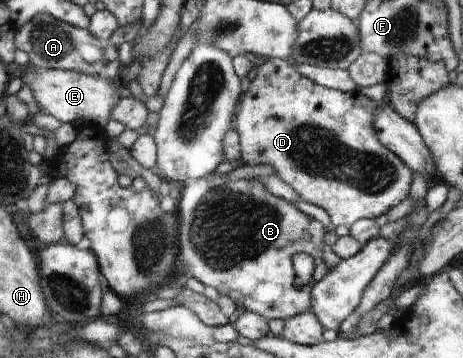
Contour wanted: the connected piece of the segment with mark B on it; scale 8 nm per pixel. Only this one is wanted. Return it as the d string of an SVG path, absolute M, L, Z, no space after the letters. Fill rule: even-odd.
M216 174L210 177L203 177L202 179L193 180L190 179L188 182L183 184L184 189L182 190L182 196L180 196L177 202L177 211L180 216L180 261L183 266L188 268L192 272L193 278L200 281L205 287L214 288L219 295L229 296L236 304L242 304L246 311L250 313L254 312L259 316L262 316L266 321L271 319L282 319L286 321L287 319L292 319L294 316L300 315L301 313L311 311L314 306L314 302L311 298L311 293L314 288L322 282L334 269L330 269L327 263L324 261L324 236L326 236L326 230L320 222L316 222L314 218L310 218L300 212L296 208L295 204L291 204L290 201L281 200L279 197L273 196L266 186L258 178L250 180L232 180L227 174L216 176ZM304 252L305 254L310 254L314 258L314 263L316 270L314 270L314 276L312 276L312 281L306 284L299 284L296 286L296 274L294 274L293 257L296 254Z

